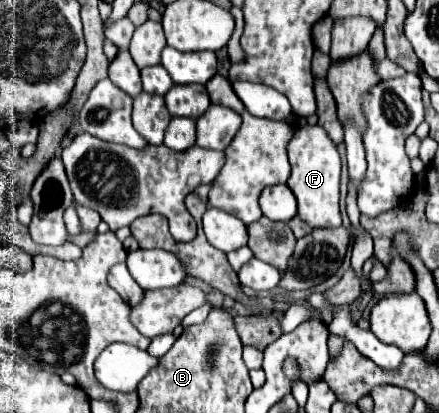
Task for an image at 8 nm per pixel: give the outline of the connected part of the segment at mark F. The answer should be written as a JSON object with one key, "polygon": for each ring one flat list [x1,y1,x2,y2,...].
{"polygon":[[319,124,299,126,293,132,293,138,287,144,289,162,291,162,291,176,287,186,293,190,299,202,299,216,311,228,339,228,341,214,339,214,339,174,341,174,341,156,337,146,331,138,321,130]]}

